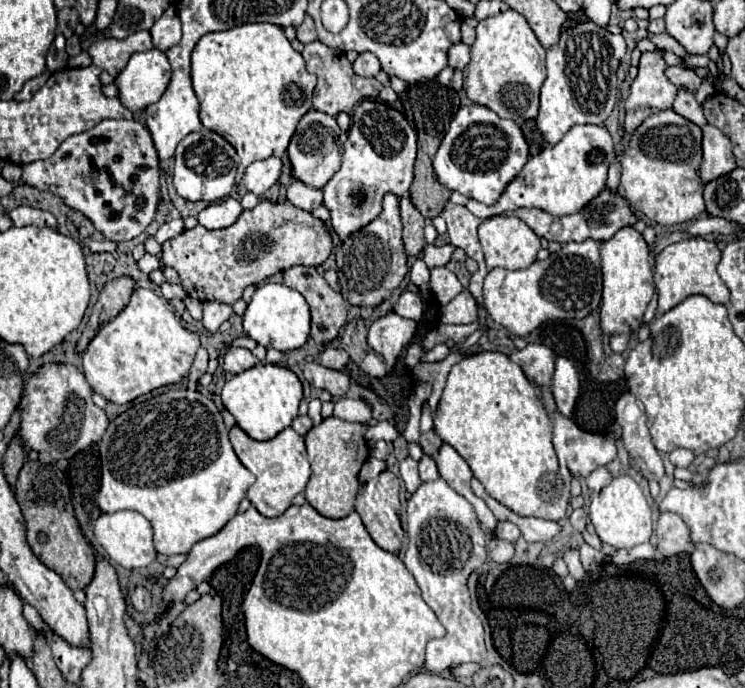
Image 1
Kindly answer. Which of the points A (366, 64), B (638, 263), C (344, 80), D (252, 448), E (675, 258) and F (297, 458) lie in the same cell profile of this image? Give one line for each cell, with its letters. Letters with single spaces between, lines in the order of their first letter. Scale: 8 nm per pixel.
A
B
C
D F
E

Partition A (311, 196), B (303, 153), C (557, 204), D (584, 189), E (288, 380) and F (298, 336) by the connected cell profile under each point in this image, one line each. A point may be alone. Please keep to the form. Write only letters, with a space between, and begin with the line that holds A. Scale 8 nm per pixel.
A
B
C D
E
F

